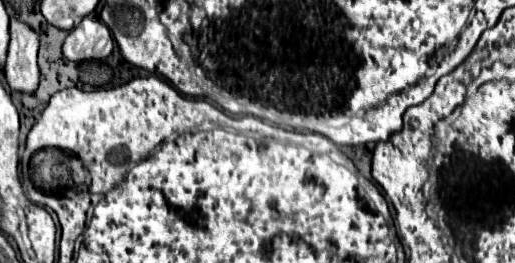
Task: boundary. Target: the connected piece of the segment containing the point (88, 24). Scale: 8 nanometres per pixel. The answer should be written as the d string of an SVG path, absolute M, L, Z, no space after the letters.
M89 16L75 26L65 42L63 42L63 56L73 62L83 60L103 60L113 52L113 36L109 28L99 22L91 20Z

